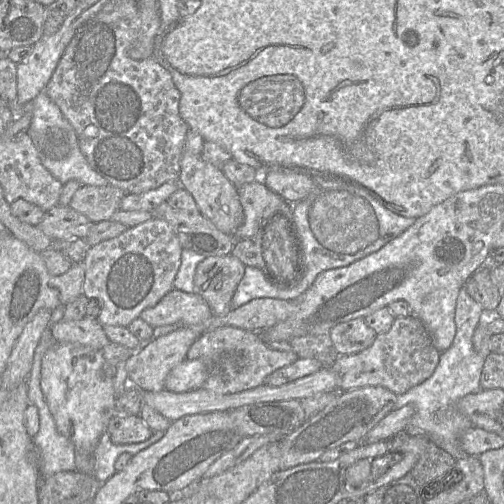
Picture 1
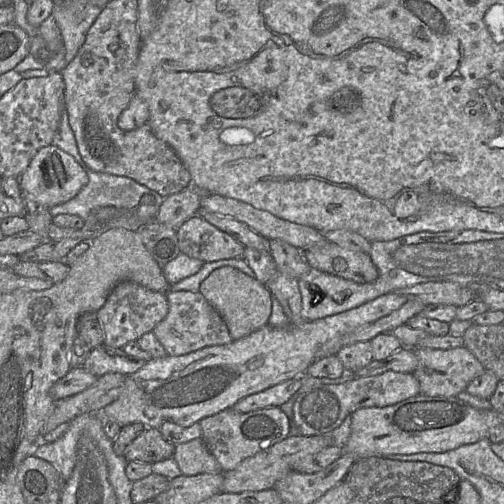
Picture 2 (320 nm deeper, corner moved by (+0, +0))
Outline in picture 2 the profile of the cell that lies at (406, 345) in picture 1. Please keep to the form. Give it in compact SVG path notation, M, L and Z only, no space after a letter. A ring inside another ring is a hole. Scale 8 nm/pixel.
M465 346L451 349L416 347L418 364L413 375L419 382L420 394L428 396L457 396L469 383L484 371L484 366Z

